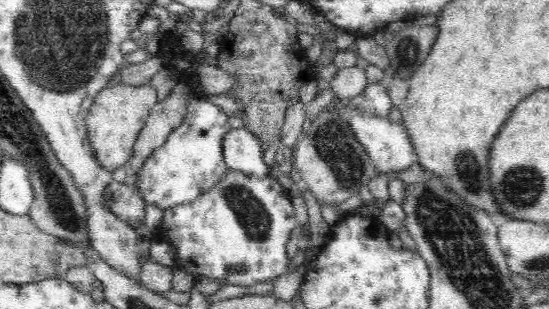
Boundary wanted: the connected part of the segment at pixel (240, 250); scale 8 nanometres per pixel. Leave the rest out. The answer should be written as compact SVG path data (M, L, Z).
M228 169L225 176L189 203L168 208L164 211L162 224L157 231L163 234L168 244L177 251L177 264L192 278L197 276L219 279L224 284L253 286L257 282L275 282L286 272L290 260L287 244L295 229L295 208L287 189L272 177L257 178L255 175Z

